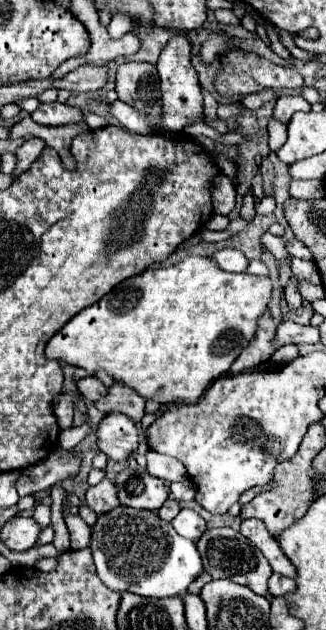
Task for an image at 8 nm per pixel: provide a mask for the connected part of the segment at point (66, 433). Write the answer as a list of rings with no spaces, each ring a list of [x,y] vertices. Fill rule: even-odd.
[[[84,422],[82,426],[74,426],[70,430],[62,430],[60,432],[60,446],[66,448],[66,450],[74,450],[76,444],[88,434],[88,422]]]

